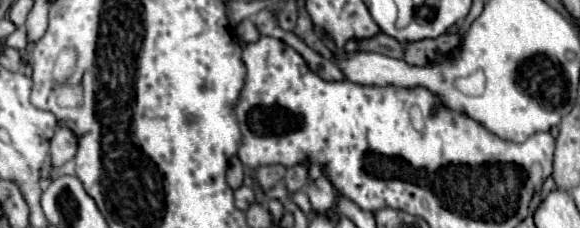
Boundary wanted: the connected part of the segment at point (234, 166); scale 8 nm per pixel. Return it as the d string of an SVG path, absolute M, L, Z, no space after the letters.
M233 157L229 161L229 169L227 169L227 183L231 189L239 189L243 185L243 165L237 157Z

